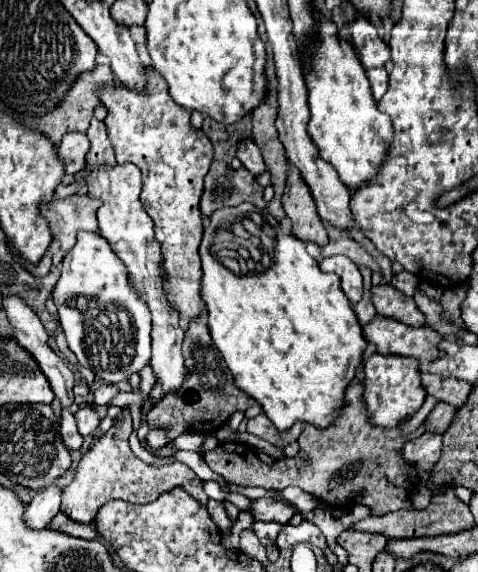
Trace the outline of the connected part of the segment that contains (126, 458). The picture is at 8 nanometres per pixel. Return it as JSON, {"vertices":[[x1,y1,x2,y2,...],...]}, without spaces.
{"vertices":[[123,408,121,416,115,418,113,426,91,446,91,450,77,464,71,484,63,488,63,502,61,502,61,510,75,522,93,522,99,508,109,500,127,500,133,504,147,504,175,486,187,490,191,498,207,506,209,498,203,490,203,482,197,478,197,474,189,466,181,462,171,462,171,464,155,468,135,458,129,448,131,430,133,428,131,428,129,408]]}

